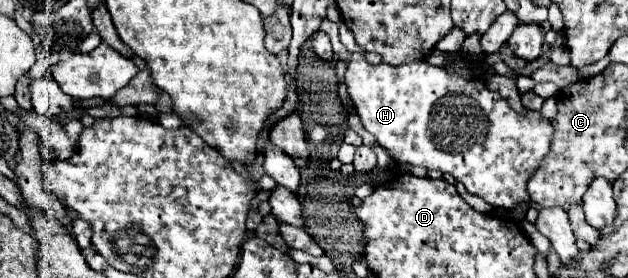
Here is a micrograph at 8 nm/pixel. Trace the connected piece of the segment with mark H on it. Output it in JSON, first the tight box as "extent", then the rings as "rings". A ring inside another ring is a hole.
{"extent":[339,22,551,210],"rings":[[[339,22],[339,30],[341,42],[351,53],[349,68],[345,72],[345,84],[351,102],[361,116],[363,126],[397,164],[415,164],[449,172],[455,176],[455,180],[463,182],[471,194],[481,196],[493,208],[515,210],[523,202],[529,208],[531,200],[527,194],[527,180],[533,176],[551,148],[551,122],[547,122],[539,112],[515,112],[499,92],[487,90],[483,80],[467,80],[465,76],[457,76],[445,68],[431,66],[425,60],[403,66],[373,66],[365,60],[364,50],[357,46],[354,35],[349,28],[345,28],[343,22]]]}

